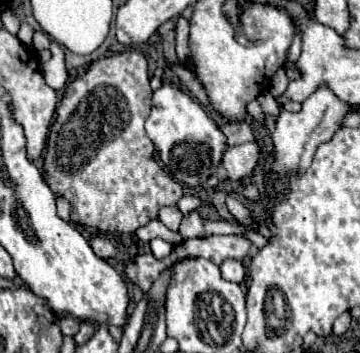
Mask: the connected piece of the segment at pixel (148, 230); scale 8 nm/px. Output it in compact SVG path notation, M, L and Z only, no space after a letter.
M155 219L155 221L149 221L147 225L143 225L143 227L139 227L135 233L139 233L137 237L139 239L155 239L155 237L161 237L161 239L165 239L165 241L171 241L173 245L179 245L179 243L183 243L183 239L179 237L179 233L173 233L173 231L169 231L159 219Z

